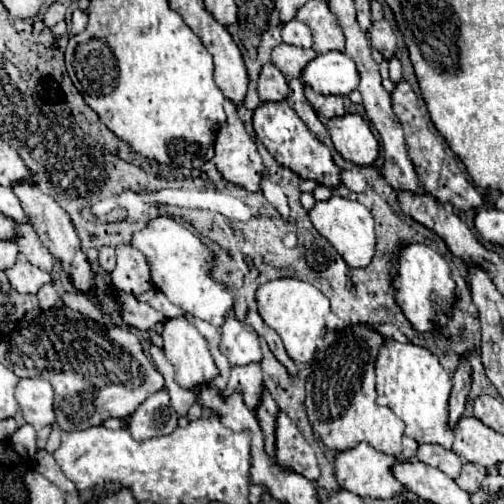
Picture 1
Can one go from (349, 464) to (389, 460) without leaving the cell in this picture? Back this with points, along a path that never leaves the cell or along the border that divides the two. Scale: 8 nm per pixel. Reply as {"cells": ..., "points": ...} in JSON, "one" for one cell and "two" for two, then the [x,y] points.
{"cells":"one","points":[[369,466]]}

